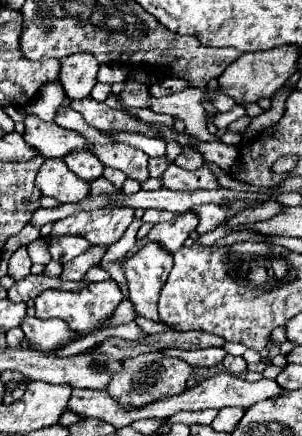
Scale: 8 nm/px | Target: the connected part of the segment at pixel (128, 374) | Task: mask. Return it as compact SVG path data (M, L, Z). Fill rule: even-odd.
M147 352L135 358L127 358L121 362L121 368L111 376L105 392L121 406L121 408L143 408L155 400L169 398L185 392L185 386L193 378L193 366L179 358L167 358L161 352Z

